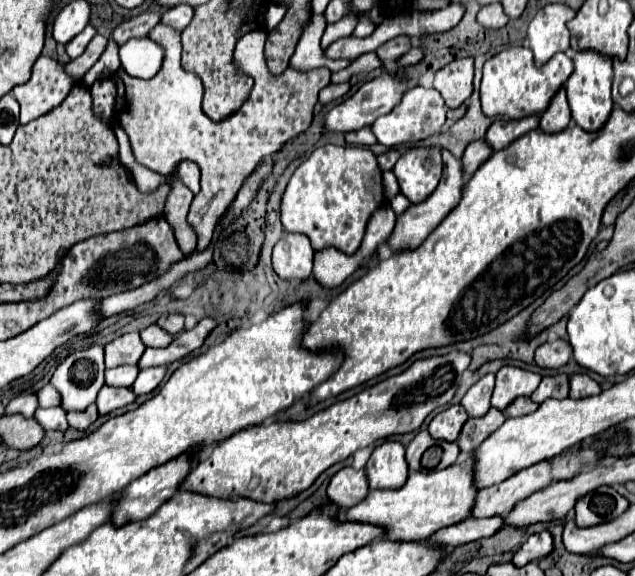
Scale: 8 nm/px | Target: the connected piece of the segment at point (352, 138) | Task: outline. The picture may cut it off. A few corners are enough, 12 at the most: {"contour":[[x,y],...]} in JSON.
{"contour":[[362,127],[360,131],[346,133],[350,145],[376,143],[372,127]]}

